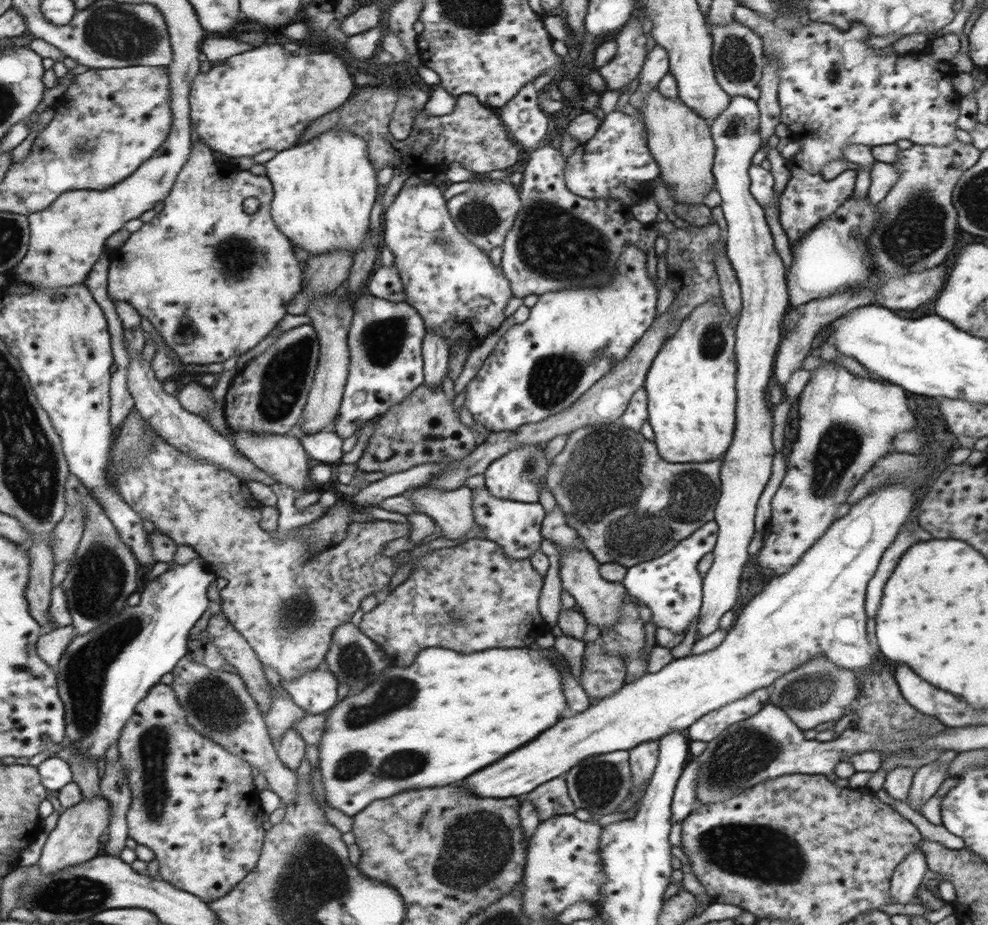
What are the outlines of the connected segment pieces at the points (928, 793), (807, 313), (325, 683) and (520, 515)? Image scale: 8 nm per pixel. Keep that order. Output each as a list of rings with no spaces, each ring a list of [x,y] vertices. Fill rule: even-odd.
[[[933,762],[915,771],[913,782],[907,797],[912,810],[920,813],[920,806],[927,805],[935,796],[939,786],[948,778],[947,762]]]
[[[854,292],[843,295],[831,295],[830,297],[826,296],[822,299],[812,300],[804,305],[799,305],[797,309],[801,310],[801,317],[798,320],[798,324],[786,334],[779,344],[775,364],[773,367],[773,379],[780,386],[784,387],[788,384],[792,374],[798,369],[802,369],[802,362],[810,354],[814,352],[812,350],[812,340],[821,332],[824,326],[828,326],[828,323],[834,321],[834,319],[851,312],[858,308],[858,306],[870,306],[870,300],[872,300],[873,295],[870,292]]]
[[[324,665],[310,669],[296,679],[282,679],[281,687],[306,713],[320,714],[336,704],[338,684],[336,675]]]
[[[486,487],[472,489],[472,511],[475,523],[486,528],[488,541],[496,541],[509,558],[529,559],[542,544],[541,524],[545,510],[538,501],[533,503],[502,500],[492,496]]]

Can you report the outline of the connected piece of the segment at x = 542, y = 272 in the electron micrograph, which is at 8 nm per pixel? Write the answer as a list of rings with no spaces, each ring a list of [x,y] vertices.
[[[532,80],[524,85],[512,100],[496,108],[500,119],[508,126],[506,131],[510,132],[510,137],[530,154],[522,172],[523,179],[518,185],[523,210],[518,211],[514,224],[503,242],[504,255],[501,267],[505,278],[510,282],[513,296],[520,299],[530,294],[540,296],[546,292],[566,288],[600,288],[610,283],[615,278],[615,273],[619,272],[617,265],[626,246],[633,245],[647,256],[655,248],[655,242],[659,237],[650,223],[644,224],[638,221],[632,215],[631,209],[623,206],[618,200],[582,198],[569,191],[563,180],[566,162],[561,151],[555,146],[543,145],[542,142],[548,132],[548,118],[544,110],[539,108],[537,102],[539,95],[540,91],[536,90]]]

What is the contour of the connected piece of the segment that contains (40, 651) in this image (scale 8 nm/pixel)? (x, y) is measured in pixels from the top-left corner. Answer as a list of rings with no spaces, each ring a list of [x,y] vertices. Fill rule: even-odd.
[[[72,625],[57,626],[48,634],[41,634],[36,641],[36,654],[50,667],[56,668],[66,647],[70,646],[75,636]]]

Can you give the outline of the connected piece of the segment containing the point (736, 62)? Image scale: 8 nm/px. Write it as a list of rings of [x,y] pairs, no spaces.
[[[731,22],[712,26],[711,38],[713,39],[711,66],[718,84],[724,92],[732,96],[746,96],[752,100],[758,99],[761,94],[759,82],[762,78],[766,56],[763,41],[753,30],[742,26],[739,22]]]

